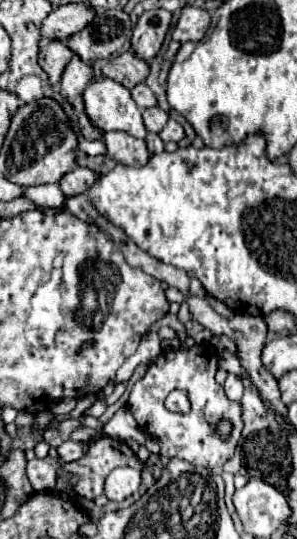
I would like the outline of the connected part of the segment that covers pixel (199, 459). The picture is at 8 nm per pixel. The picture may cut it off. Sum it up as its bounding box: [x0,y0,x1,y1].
[127,346,243,468]

